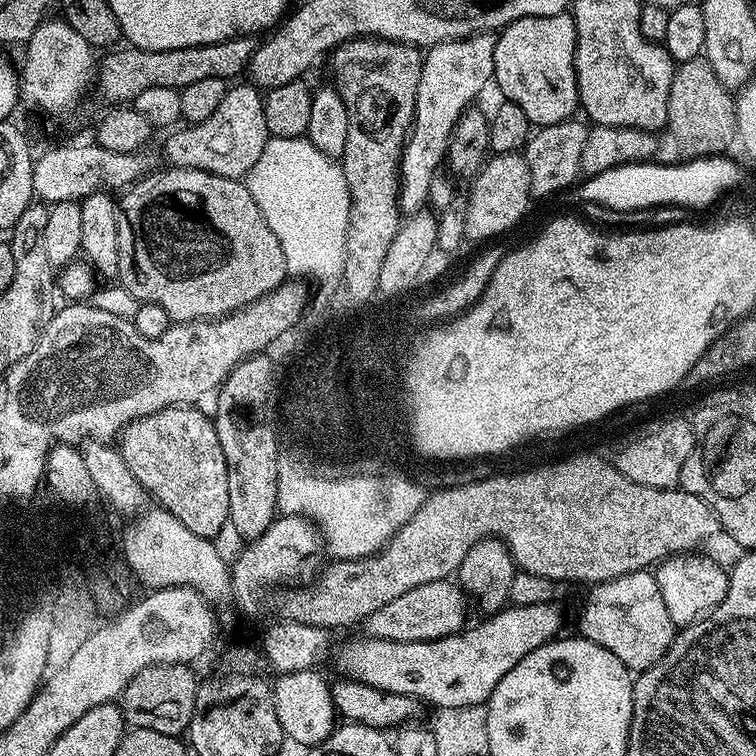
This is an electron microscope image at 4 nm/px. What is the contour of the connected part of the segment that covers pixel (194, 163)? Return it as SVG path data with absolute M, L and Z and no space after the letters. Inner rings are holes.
M243 83L237 88L236 85L229 87L226 98L222 98L222 106L218 106L206 122L184 126L176 130L181 132L171 133L173 136L164 144L164 156L171 167L193 168L231 180L247 177L270 137L261 89L251 83Z

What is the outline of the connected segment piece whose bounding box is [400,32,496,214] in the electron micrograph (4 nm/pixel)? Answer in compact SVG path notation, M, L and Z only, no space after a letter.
M482 32L461 40L434 44L423 53L424 65L418 82L418 98L414 102L412 131L404 141L404 153L400 156L401 213L415 214L428 204L430 180L445 159L458 118L477 103L476 95L494 77L495 45L496 36Z

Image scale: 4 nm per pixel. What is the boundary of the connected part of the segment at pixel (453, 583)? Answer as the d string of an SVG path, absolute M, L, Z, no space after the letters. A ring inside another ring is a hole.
M455 579L426 582L426 586L414 586L414 590L406 590L406 594L394 598L394 602L386 602L386 606L374 610L374 614L364 619L362 632L364 636L394 642L437 640L452 636L465 627L468 604L470 608L469 597Z

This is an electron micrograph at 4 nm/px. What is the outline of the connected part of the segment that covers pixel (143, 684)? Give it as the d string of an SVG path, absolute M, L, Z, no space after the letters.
M155 664L139 674L126 685L119 701L120 711L128 728L158 730L158 734L180 736L187 733L188 723L196 709L198 679L186 664Z

